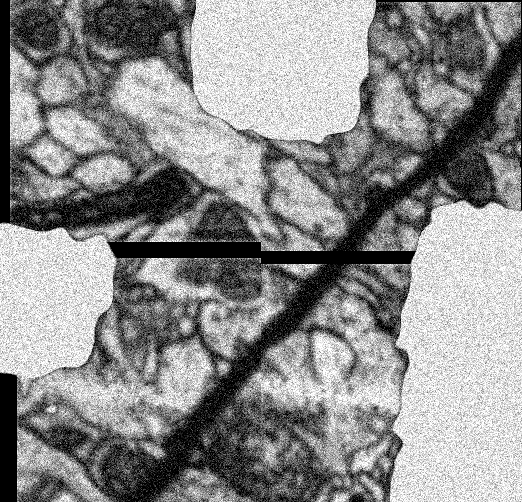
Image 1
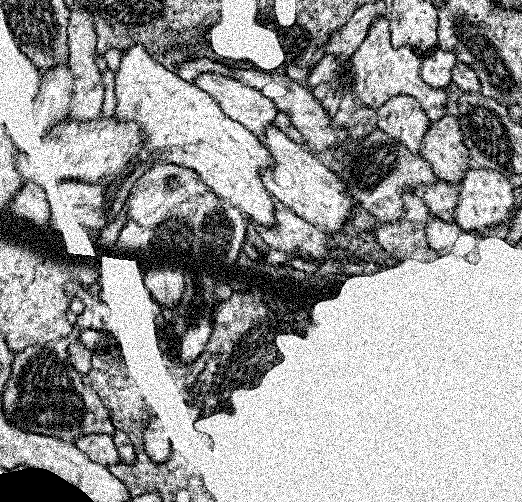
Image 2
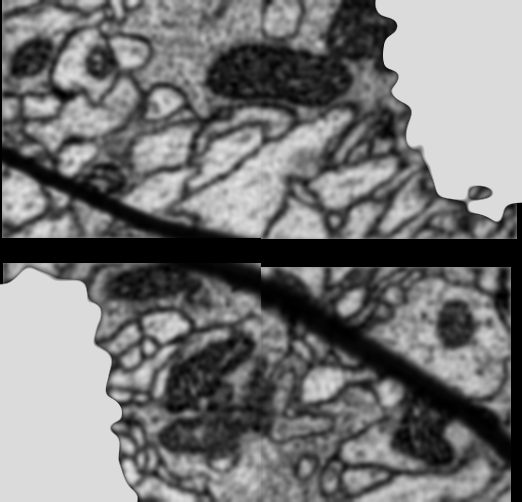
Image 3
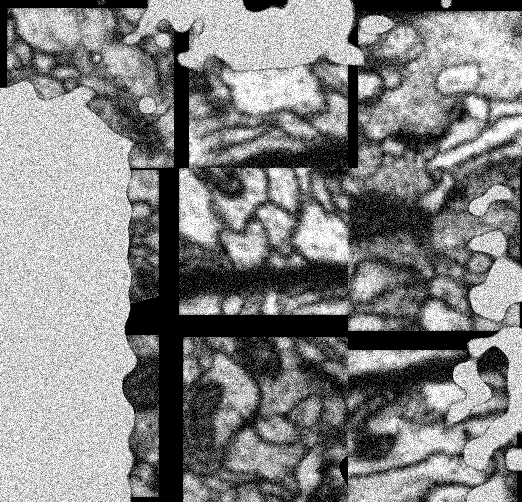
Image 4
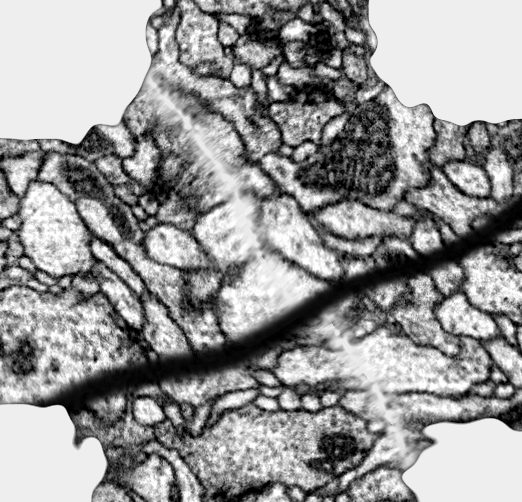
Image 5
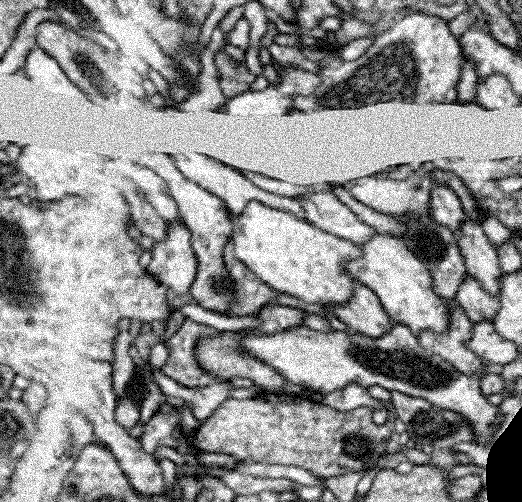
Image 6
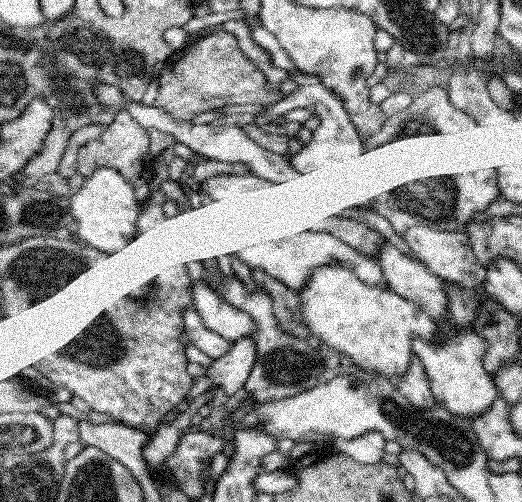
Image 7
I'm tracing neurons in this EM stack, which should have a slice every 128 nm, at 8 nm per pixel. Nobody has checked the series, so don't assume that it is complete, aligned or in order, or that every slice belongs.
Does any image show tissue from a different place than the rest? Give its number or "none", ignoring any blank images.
none

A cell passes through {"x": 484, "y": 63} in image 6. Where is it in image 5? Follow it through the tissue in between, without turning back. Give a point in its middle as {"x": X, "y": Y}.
{"x": 497, "y": 165}

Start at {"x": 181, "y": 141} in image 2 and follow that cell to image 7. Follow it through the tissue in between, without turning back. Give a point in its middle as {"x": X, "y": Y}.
{"x": 378, "y": 330}

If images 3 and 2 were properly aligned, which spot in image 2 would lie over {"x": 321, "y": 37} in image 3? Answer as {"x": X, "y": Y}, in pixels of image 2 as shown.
{"x": 176, "y": 7}

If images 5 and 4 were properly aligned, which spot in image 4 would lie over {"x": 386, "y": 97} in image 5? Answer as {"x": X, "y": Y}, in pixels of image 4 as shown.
{"x": 215, "y": 381}

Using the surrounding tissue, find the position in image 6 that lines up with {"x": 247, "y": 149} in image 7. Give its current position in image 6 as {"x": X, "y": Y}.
{"x": 221, "y": 99}

